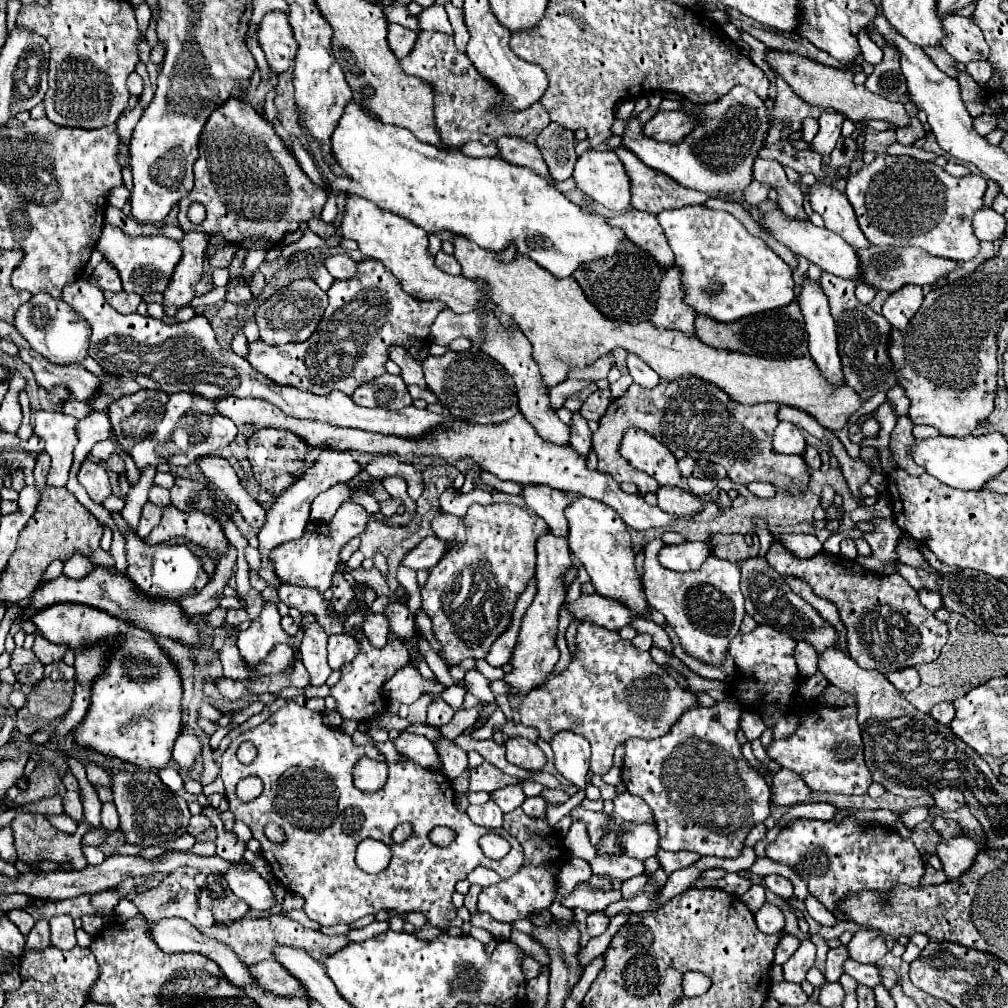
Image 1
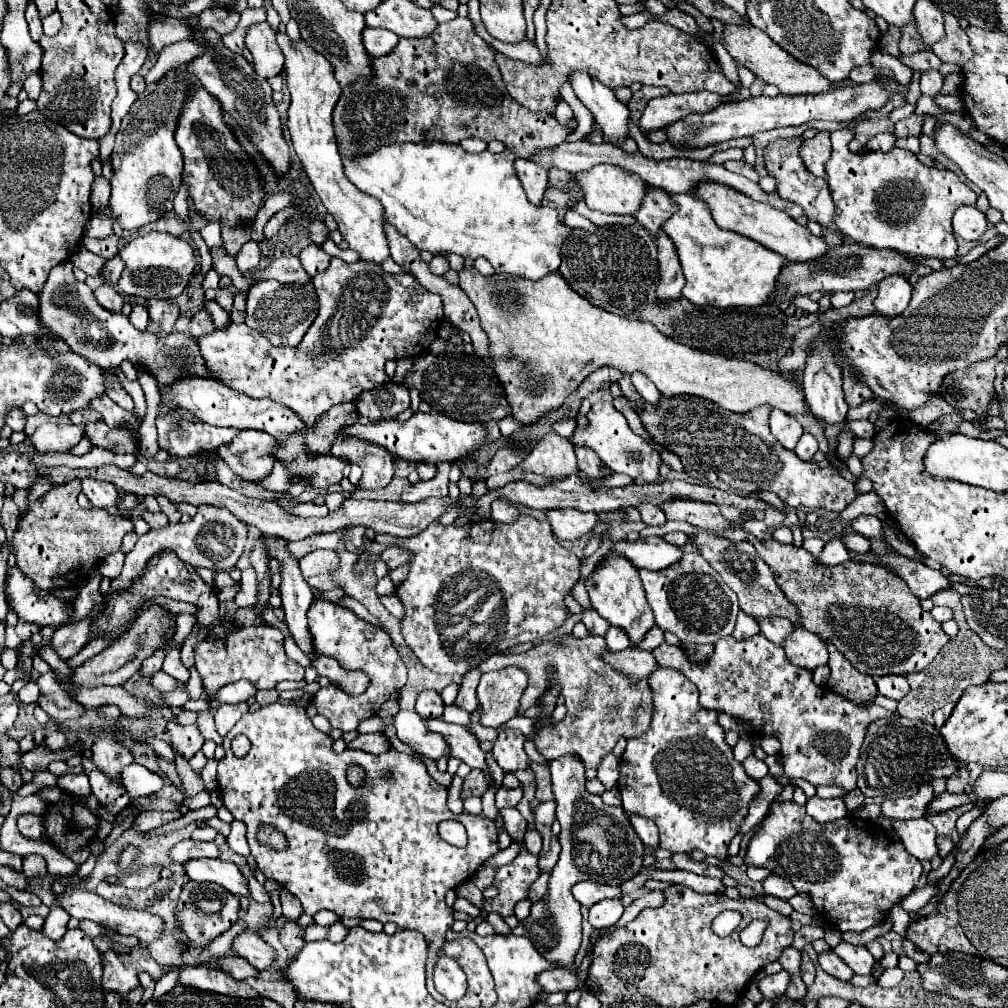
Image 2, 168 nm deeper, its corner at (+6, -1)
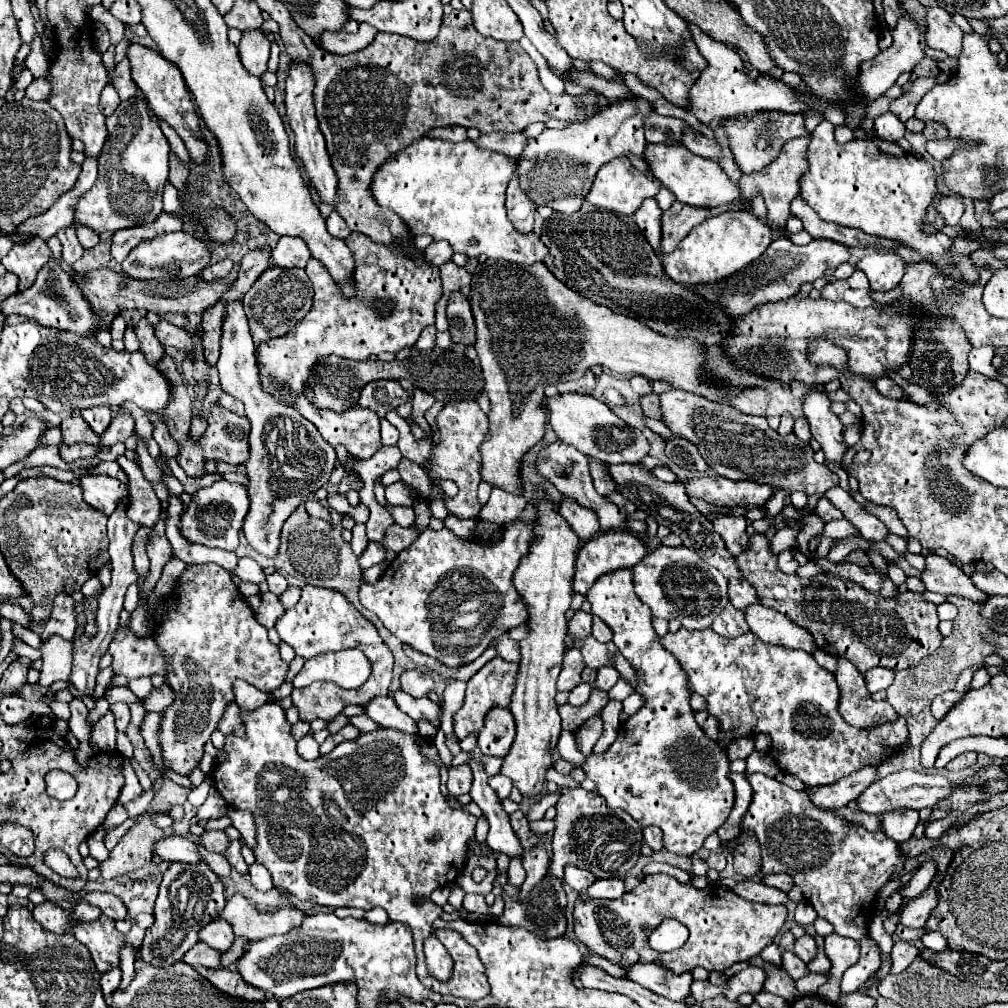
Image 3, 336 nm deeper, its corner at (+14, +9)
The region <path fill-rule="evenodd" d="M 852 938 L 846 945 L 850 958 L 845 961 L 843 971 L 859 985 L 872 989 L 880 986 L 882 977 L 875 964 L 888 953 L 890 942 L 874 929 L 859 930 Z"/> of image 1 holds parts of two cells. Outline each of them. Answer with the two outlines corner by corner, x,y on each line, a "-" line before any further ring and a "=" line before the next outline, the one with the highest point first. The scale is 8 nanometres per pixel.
874,929
859,930
846,945
851,959
862,964
875,965
890,950
890,942
=
850,957
849,960
845,961
843,971
853,977
859,985
874,989
876,986
882,984
882,977
876,965
862,964
861,962
854,961

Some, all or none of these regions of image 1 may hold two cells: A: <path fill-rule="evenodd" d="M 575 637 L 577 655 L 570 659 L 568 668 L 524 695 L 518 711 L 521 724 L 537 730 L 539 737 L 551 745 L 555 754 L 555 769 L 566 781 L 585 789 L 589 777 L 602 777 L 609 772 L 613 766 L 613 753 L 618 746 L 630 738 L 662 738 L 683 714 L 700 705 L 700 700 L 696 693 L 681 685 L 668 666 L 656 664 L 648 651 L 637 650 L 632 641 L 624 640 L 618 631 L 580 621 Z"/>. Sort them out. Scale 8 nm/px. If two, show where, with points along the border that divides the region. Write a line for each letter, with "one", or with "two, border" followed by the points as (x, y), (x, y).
A: two, border (549, 742), (560, 729), (570, 729), (573, 732), (580, 733), (589, 743), (589, 776)

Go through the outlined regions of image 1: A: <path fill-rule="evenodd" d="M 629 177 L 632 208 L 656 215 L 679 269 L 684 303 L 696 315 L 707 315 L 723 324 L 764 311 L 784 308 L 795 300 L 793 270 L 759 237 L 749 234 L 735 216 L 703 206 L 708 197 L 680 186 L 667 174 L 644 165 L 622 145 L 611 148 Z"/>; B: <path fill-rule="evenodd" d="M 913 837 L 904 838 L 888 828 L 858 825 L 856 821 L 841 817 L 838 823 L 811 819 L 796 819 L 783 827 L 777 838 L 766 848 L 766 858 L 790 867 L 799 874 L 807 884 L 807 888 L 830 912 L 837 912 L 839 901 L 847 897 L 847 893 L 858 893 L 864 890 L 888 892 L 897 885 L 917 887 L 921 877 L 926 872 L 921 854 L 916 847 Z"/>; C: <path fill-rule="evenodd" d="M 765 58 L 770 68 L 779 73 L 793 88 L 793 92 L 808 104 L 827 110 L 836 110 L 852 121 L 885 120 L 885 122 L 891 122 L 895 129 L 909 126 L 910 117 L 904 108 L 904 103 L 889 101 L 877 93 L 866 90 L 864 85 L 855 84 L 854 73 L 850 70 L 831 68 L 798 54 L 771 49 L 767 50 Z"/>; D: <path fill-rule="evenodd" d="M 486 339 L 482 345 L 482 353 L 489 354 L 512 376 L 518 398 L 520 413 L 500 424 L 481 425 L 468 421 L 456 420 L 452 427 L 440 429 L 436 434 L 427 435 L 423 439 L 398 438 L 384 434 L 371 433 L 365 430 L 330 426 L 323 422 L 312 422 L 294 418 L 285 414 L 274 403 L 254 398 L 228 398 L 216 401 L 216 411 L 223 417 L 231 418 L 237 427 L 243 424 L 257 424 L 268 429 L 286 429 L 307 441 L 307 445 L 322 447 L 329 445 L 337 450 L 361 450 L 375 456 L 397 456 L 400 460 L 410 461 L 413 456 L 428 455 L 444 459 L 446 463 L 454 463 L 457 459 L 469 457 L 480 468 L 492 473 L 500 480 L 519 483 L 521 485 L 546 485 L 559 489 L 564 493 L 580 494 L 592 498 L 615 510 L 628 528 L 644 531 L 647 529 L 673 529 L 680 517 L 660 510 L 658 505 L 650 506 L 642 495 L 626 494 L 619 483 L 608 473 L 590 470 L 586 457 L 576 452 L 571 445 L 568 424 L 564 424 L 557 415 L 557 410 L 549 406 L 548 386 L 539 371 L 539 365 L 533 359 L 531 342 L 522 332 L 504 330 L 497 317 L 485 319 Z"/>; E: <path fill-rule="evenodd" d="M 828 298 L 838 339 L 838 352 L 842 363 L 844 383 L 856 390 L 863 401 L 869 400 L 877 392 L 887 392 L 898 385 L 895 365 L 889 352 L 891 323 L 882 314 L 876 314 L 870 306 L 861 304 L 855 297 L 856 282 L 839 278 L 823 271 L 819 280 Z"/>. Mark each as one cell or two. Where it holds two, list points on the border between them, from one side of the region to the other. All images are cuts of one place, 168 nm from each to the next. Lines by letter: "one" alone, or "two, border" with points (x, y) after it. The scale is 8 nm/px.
A: two, border (702, 205), (691, 204), (678, 208), (663, 209), (656, 215)
B: one
C: one
D: two, border (520, 413), (542, 437), (555, 443), (567, 445)
E: one

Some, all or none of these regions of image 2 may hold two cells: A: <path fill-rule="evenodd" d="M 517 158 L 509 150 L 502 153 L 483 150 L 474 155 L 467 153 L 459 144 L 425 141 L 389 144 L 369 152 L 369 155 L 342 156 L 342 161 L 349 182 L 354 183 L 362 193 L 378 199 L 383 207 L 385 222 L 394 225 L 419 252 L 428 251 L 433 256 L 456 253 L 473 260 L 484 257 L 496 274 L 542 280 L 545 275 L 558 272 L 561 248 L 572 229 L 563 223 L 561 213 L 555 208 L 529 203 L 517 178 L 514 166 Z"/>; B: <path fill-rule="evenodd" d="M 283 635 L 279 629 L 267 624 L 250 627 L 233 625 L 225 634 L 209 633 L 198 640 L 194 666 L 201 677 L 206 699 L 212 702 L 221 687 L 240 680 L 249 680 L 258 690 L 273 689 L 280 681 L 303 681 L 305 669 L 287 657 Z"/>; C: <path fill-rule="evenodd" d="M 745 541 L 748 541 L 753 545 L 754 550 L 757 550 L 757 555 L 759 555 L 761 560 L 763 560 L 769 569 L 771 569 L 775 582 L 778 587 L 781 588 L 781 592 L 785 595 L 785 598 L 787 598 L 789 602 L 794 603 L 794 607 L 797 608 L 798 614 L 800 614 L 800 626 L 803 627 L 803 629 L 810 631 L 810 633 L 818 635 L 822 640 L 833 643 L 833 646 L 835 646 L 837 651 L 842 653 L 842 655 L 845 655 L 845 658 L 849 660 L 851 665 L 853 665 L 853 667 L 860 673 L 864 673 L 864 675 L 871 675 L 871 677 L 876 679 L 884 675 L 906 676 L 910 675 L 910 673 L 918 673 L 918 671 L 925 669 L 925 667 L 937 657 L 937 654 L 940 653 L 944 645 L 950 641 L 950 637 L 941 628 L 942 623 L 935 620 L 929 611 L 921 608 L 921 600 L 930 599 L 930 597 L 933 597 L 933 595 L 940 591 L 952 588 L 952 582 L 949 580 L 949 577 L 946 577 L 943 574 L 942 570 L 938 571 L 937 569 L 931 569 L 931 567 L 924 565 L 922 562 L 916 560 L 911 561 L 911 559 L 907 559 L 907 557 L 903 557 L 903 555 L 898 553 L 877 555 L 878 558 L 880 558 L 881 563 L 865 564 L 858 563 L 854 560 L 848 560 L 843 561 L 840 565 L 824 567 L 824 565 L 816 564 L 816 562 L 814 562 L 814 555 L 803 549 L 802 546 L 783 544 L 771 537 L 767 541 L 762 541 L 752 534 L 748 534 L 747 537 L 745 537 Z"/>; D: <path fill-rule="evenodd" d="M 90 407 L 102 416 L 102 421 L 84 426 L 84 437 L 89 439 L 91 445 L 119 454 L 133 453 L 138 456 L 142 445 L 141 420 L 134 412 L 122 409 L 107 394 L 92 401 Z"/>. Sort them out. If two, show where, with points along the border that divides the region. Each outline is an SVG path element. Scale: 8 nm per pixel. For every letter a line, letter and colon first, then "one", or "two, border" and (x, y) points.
A: one
B: one
C: two, border (880, 564), (891, 569), (921, 599)
D: two, border (102, 420), (111, 427), (125, 427), (139, 448)

